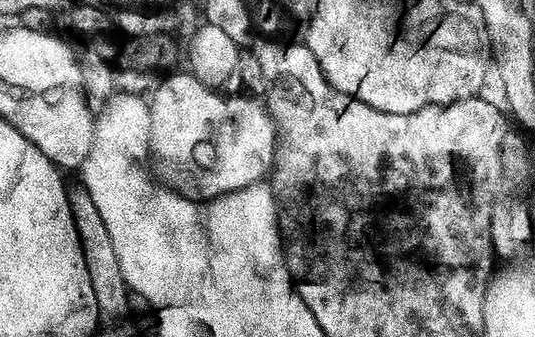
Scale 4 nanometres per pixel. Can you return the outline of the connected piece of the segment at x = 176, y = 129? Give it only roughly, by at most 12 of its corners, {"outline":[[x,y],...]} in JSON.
{"outline":[[188,72],[148,99],[152,173],[194,200],[272,171],[264,101]]}

